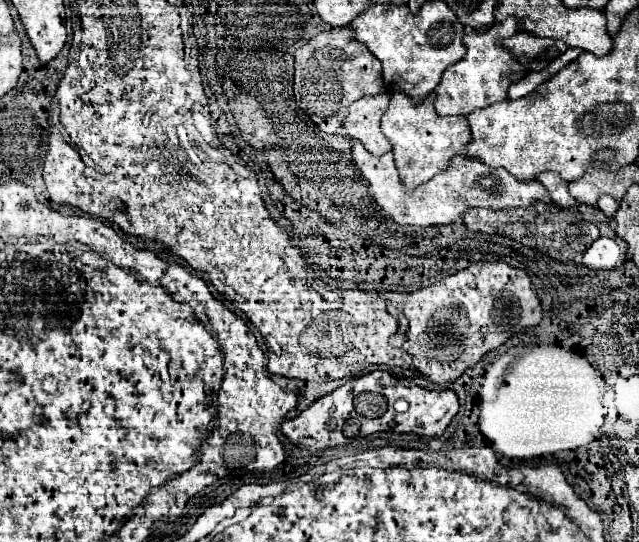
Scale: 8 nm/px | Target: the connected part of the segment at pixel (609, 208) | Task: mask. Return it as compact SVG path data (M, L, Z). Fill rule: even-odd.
M602 196L602 198L598 200L598 204L596 204L596 208L602 210L606 216L614 216L616 210L618 210L618 206L620 206L620 204L618 204L612 196Z

